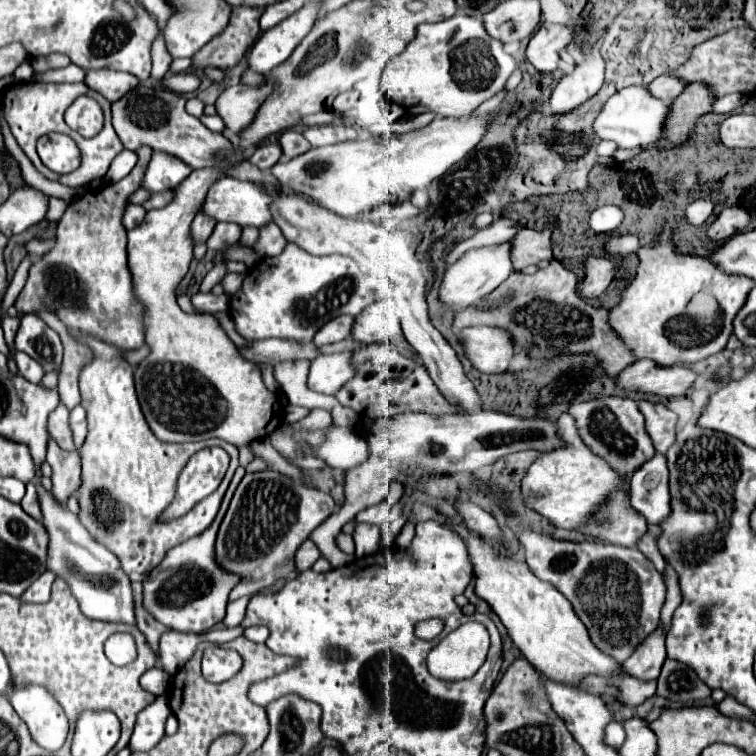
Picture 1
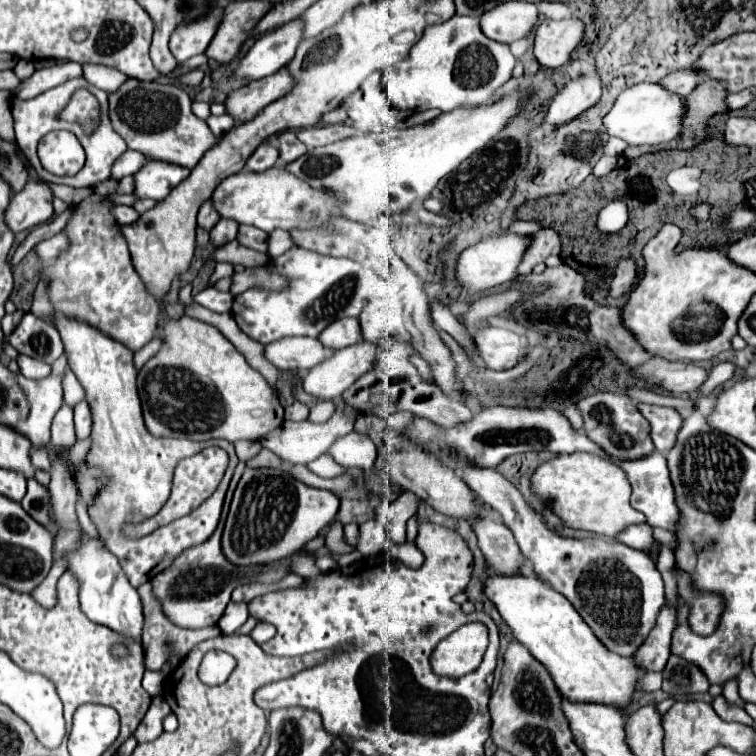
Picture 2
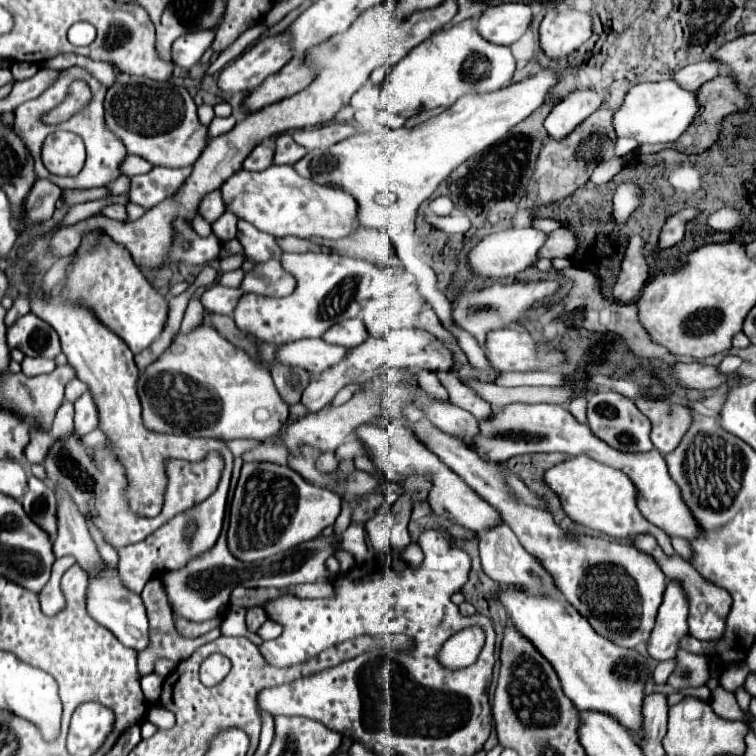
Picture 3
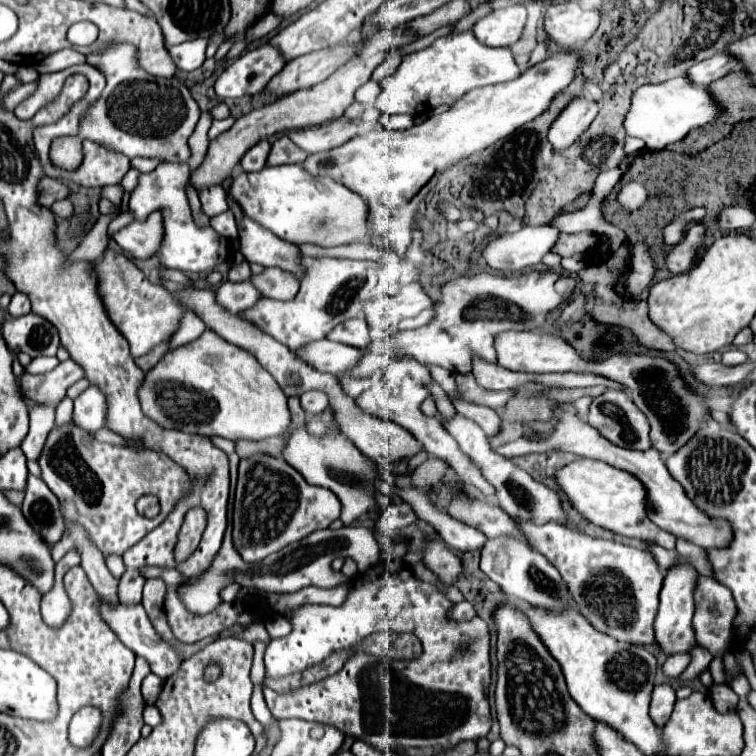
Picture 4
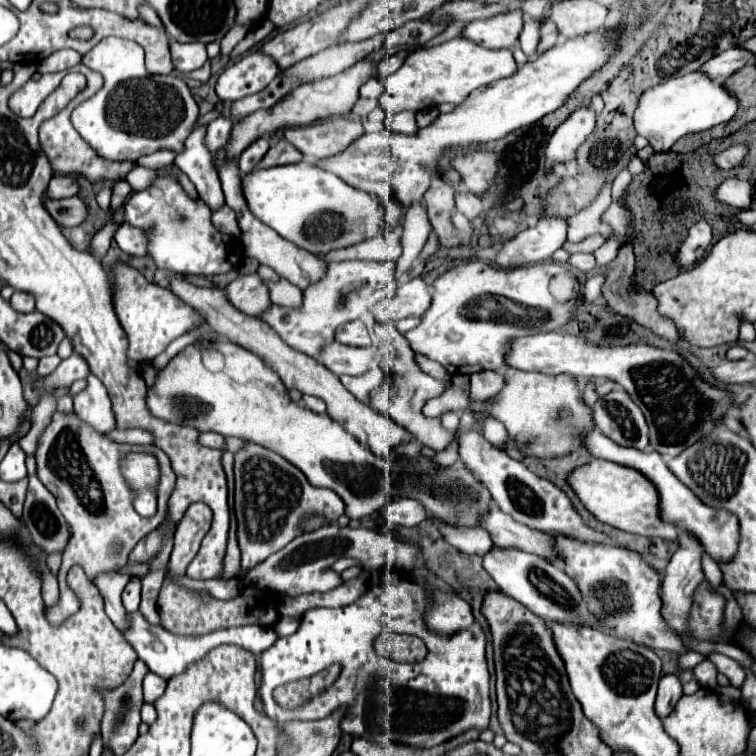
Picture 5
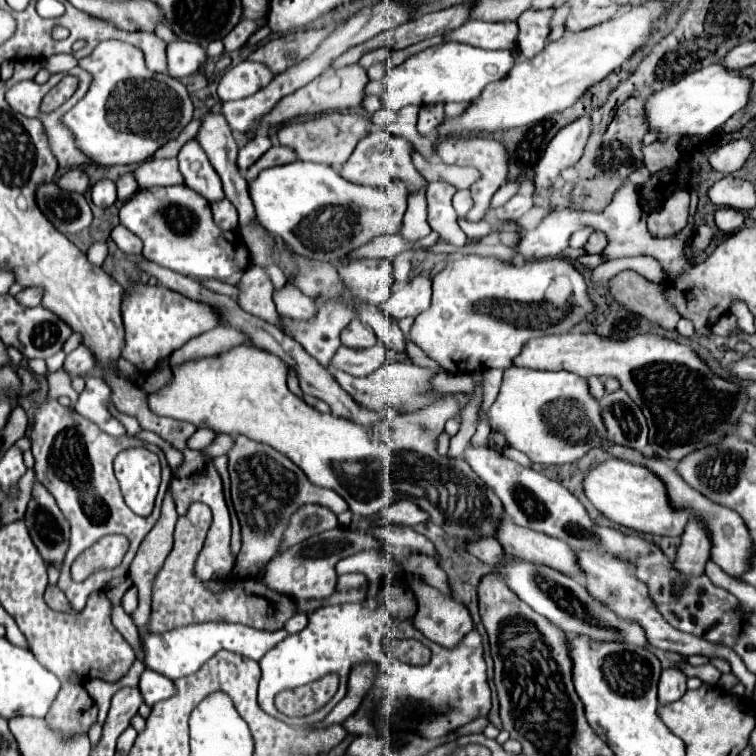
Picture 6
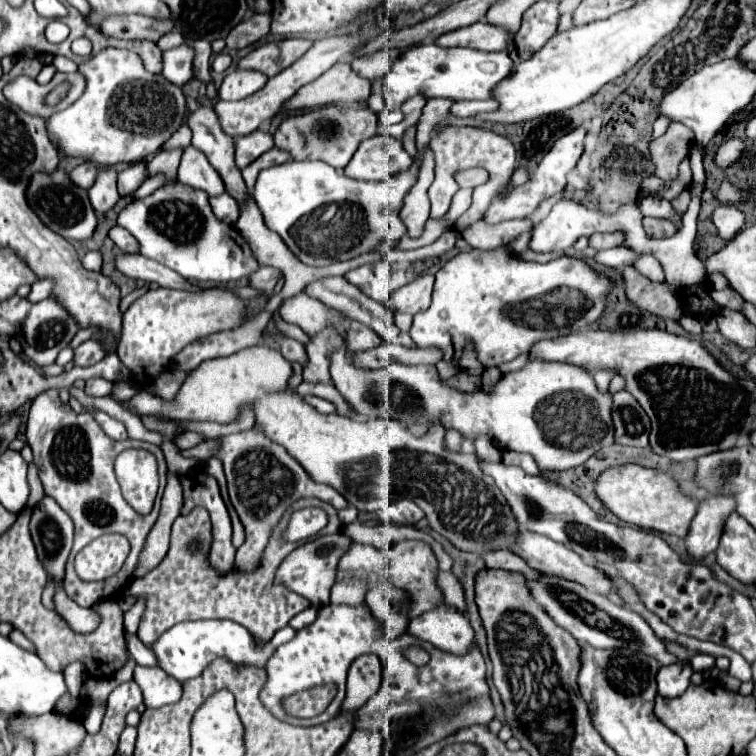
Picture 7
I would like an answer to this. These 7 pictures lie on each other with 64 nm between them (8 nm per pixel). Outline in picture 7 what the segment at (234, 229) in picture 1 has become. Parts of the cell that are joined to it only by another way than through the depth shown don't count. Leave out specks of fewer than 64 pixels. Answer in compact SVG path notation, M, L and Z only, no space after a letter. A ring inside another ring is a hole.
M226 192L222 196L216 196L216 198L210 198L210 206L216 214L216 218L220 218L222 222L234 226L238 216L240 216L240 210L236 206L236 200L232 196L228 196Z

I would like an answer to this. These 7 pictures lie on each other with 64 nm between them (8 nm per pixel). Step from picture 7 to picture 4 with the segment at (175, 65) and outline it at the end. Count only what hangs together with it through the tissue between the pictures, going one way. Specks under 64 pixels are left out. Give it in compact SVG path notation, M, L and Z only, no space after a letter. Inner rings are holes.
M194 38L194 40L182 42L182 44L178 44L178 46L170 46L168 52L170 52L174 64L176 64L180 70L196 70L196 68L200 68L202 62L206 60L206 56L204 56L206 46L208 46L208 40L204 40L204 38Z

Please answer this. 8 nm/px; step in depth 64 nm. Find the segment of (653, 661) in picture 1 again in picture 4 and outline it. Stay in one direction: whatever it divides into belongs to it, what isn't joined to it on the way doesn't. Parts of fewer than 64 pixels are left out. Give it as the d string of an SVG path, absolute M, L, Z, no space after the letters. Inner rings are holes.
M684 560L670 568L664 578L664 586L660 592L660 610L656 616L656 644L666 652L666 654L676 654L676 652L688 652L696 646L694 630L692 630L692 614L694 614L694 586L696 586L698 572L686 564Z

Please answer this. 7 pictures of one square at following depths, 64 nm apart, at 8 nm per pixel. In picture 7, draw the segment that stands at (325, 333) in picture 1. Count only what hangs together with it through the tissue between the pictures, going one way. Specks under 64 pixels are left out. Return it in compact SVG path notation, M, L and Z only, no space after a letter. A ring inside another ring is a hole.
M352 320L348 324L348 348L352 352L364 352L364 350L370 350L370 348L376 348L380 346L382 338L368 326Z

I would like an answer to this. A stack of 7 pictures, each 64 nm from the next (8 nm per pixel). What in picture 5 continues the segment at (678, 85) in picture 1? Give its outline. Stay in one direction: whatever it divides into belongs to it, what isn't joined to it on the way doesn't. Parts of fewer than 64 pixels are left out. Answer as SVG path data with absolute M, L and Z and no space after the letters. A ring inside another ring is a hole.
M732 48L732 50L716 54L716 58L710 58L710 62L700 66L698 72L708 74L710 78L722 78L724 80L724 78L732 76L740 66L746 66L746 64L752 64L752 62L754 62L754 58L748 56L748 52Z

